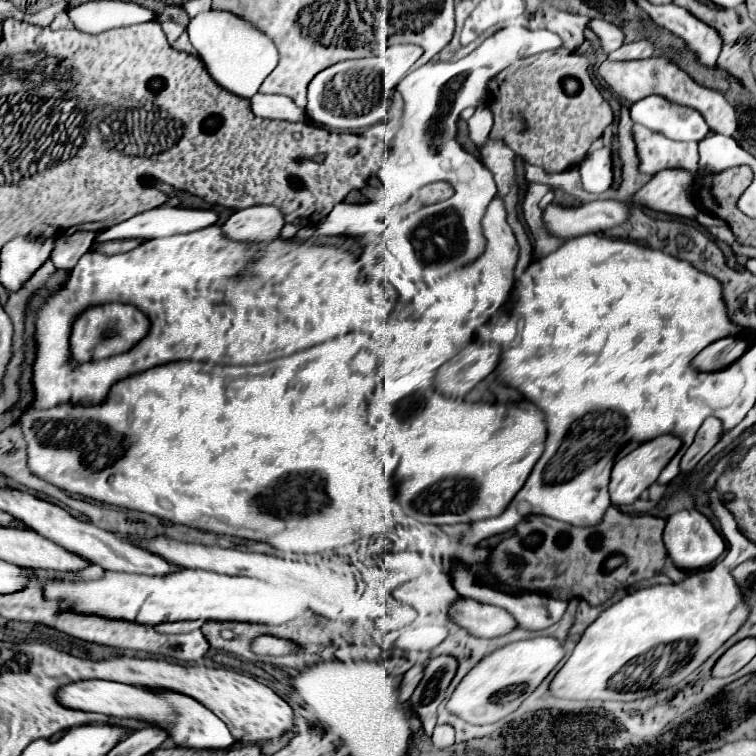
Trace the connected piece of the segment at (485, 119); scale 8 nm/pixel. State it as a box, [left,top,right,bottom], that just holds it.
[469,104,493,150]

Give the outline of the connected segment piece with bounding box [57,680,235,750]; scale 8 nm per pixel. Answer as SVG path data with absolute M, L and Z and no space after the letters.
M83 680L73 682L69 686L63 686L57 692L57 700L61 706L81 712L101 712L115 718L135 718L143 720L151 726L161 726L163 722L171 724L169 738L175 740L179 746L185 748L229 748L235 744L233 734L221 722L213 712L209 712L205 706L201 706L197 700L189 696L181 696L175 692L149 692L141 688L133 688L119 682L107 682L107 680Z

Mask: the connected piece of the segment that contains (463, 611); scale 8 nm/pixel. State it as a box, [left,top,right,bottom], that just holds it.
[447,598,517,638]

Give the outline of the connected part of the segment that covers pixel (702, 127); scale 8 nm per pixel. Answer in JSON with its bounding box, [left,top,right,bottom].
[631,96,709,142]

